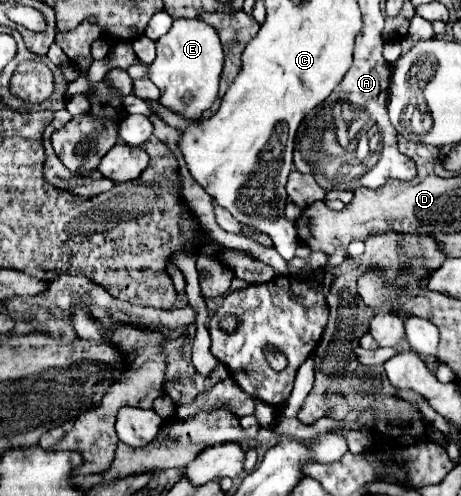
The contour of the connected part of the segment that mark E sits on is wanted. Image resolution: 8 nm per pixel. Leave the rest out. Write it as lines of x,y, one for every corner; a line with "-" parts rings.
174,20
168,34
158,42
158,56
148,66
148,78
160,88
158,102
188,120
200,120
218,96
218,80
224,66
224,52
216,30
202,20

